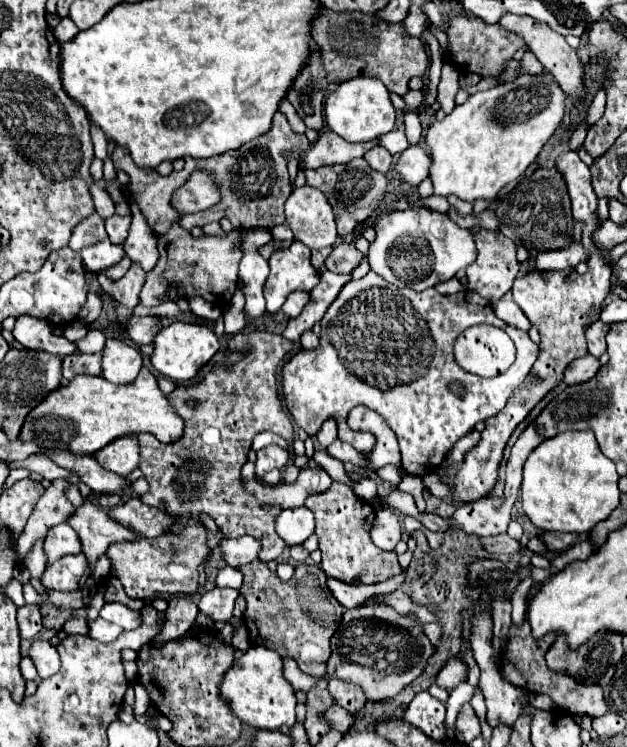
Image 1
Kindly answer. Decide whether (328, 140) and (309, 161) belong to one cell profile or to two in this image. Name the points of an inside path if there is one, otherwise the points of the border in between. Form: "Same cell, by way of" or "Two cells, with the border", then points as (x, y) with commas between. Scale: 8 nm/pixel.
Same cell, by way of (319, 150)

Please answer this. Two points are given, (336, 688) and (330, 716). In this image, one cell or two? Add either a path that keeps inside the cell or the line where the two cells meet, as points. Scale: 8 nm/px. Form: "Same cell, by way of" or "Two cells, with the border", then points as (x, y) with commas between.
Two cells, with the border (335, 703), (338, 706), (345, 708), (348, 712), (350, 712), (350, 714), (353, 715)

